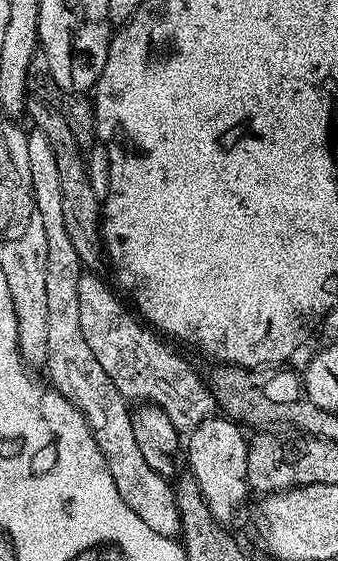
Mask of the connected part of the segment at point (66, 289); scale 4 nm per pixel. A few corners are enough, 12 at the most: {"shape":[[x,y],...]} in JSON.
{"shape":[[45,131],[27,133],[45,227],[50,388],[83,413],[121,499],[182,527],[172,482],[137,447],[127,398],[81,335],[85,271]]}

